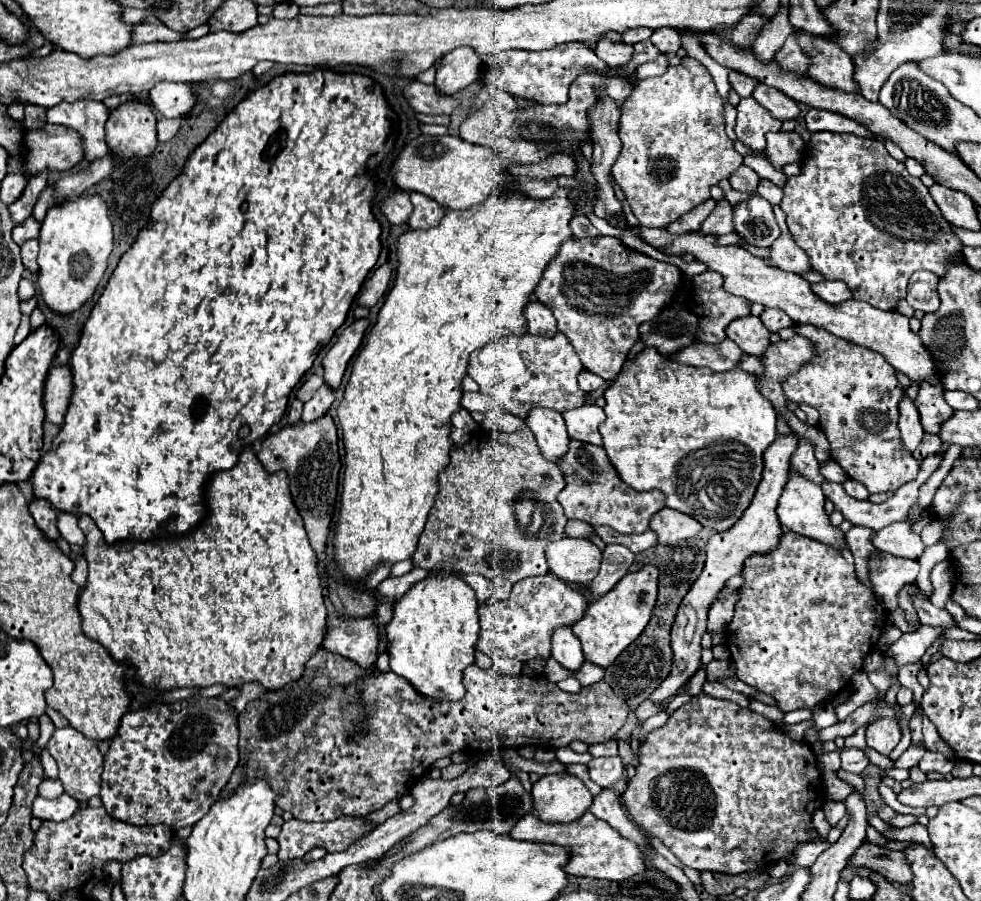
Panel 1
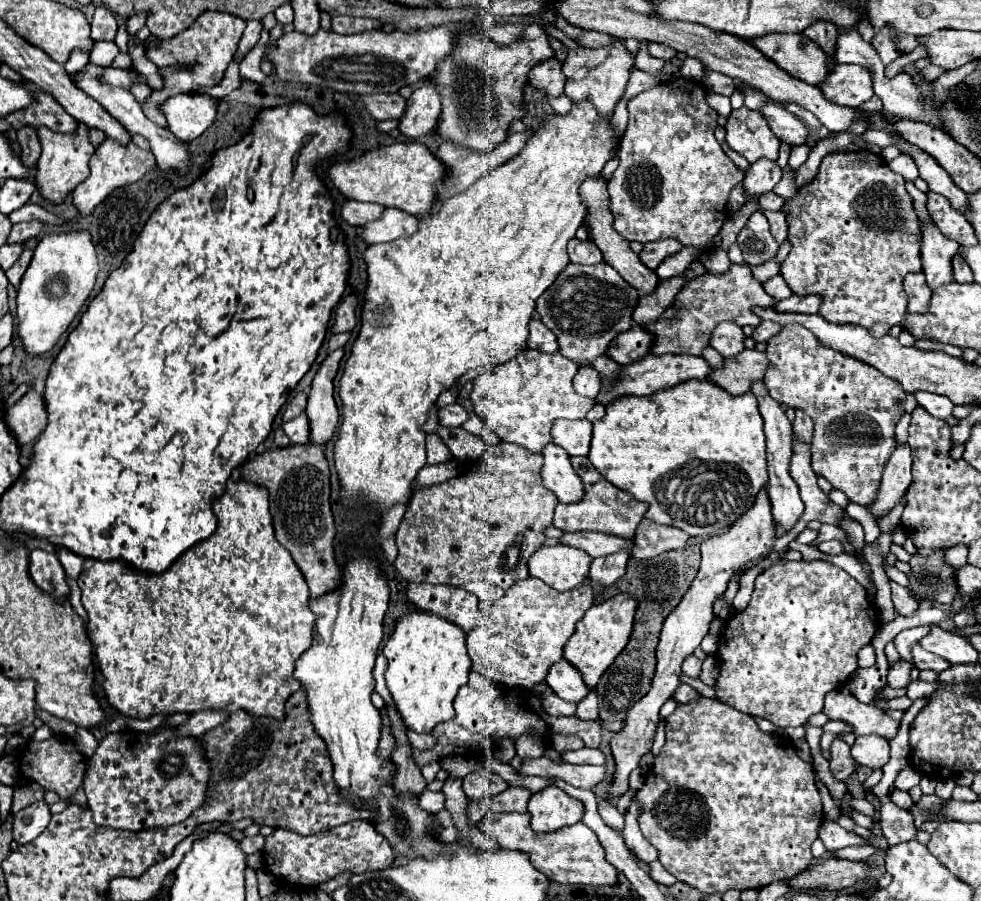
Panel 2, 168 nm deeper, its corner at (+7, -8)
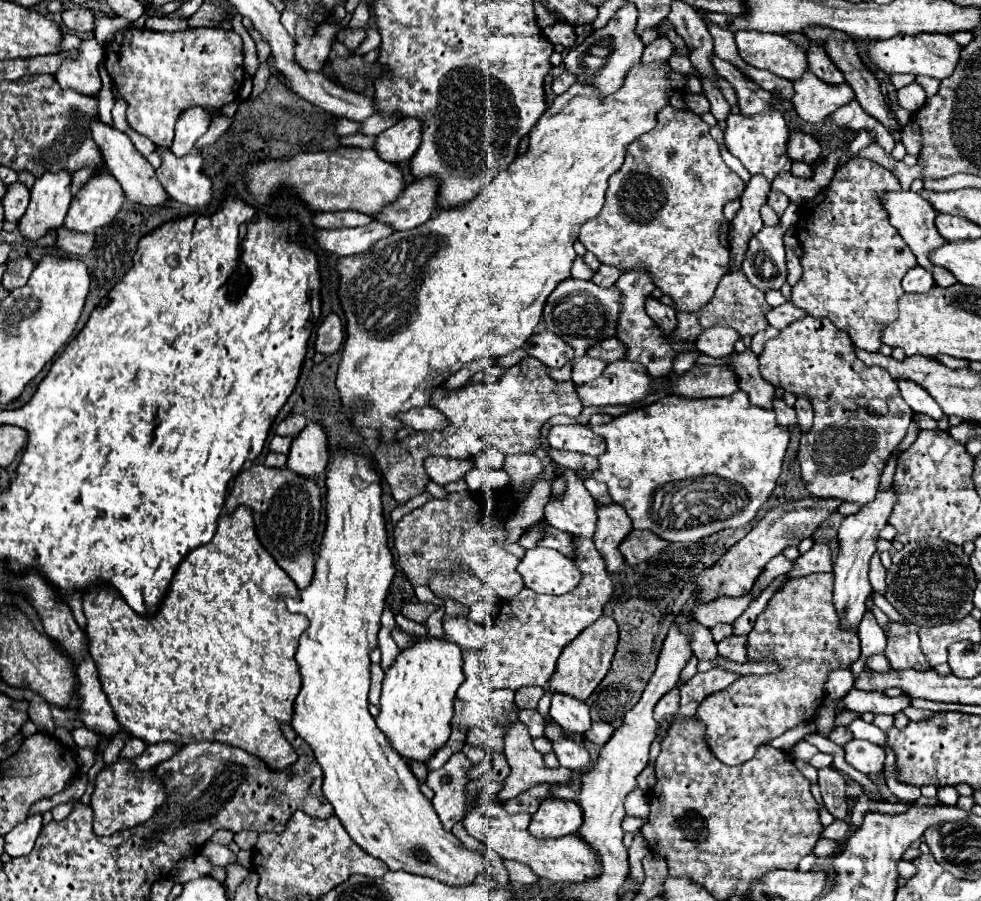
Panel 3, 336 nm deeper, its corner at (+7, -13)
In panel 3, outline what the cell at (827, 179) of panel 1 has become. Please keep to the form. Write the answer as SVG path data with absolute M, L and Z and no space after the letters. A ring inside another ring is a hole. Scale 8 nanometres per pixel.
M854 157L848 163L836 167L830 185L818 193L812 205L802 207L804 213L800 213L796 223L796 237L802 247L802 277L792 287L790 301L812 317L830 319L840 331L848 333L856 347L866 351L880 349L884 325L890 325L898 319L898 299L904 295L900 285L902 275L918 265L916 257L900 239L898 231L890 225L888 213L884 211L880 195L890 191L902 191L902 187L888 169L870 159Z

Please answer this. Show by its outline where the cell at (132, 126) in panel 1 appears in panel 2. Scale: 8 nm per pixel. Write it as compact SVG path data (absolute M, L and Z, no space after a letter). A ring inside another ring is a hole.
M106 138L94 152L94 156L90 158L90 174L88 178L74 188L72 192L72 204L76 206L76 210L82 216L88 216L94 212L94 206L98 206L100 202L104 202L104 198L108 194L112 194L112 190L116 188L124 188L132 182L138 182L150 168L156 166L154 155L146 150L140 150L136 144L128 144L128 146L120 146L118 142Z

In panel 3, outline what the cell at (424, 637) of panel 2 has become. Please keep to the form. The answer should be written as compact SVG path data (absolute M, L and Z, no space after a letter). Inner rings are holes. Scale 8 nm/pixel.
M438 637L416 639L386 669L376 725L402 757L426 763L450 737L452 699L462 683L462 649L456 643Z

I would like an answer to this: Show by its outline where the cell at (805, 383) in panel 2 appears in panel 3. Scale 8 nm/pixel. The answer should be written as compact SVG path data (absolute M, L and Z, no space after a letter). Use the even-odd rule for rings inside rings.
M804 317L790 323L760 353L762 377L794 395L806 395L814 407L814 427L800 439L802 483L822 499L870 503L880 487L886 459L900 445L912 423L912 409L904 403L896 379L880 367L866 367L856 359L854 345L828 319ZM862 397L870 397L862 405Z

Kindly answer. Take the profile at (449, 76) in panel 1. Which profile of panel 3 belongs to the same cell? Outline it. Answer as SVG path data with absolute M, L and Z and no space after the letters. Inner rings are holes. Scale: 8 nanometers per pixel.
M402 117L396 125L386 129L376 139L376 151L380 151L382 159L390 159L392 163L408 161L422 141L422 123L414 117Z

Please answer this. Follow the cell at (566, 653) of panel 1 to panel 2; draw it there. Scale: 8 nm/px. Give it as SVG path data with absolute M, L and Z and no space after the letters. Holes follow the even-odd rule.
M560 660L550 668L546 684L554 690L554 694L572 704L578 704L588 694L588 686L582 682L580 674L576 674L574 666L570 666L566 660Z

